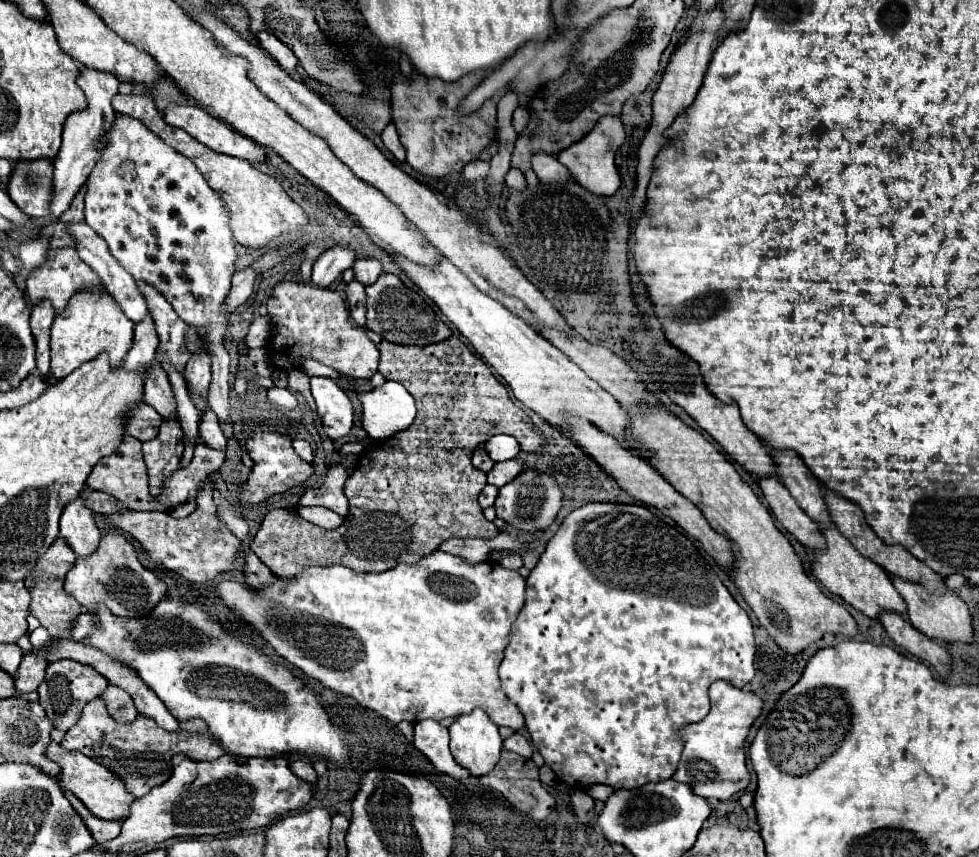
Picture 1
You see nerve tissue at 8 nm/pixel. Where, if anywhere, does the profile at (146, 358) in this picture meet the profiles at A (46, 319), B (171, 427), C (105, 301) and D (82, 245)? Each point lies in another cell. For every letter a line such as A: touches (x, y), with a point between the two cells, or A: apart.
A: apart
B: apart
C: touches (131, 344)
D: touches (142, 319)

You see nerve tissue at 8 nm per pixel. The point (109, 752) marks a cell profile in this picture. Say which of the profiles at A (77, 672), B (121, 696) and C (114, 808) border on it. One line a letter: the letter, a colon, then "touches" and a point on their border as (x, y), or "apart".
A: touches (82, 713)
B: touches (115, 718)
C: touches (102, 766)

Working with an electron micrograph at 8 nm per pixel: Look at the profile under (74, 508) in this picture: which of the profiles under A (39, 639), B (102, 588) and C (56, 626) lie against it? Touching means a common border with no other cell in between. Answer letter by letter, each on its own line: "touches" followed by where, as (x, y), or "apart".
A: apart
B: touches (92, 551)
C: touches (68, 546)

